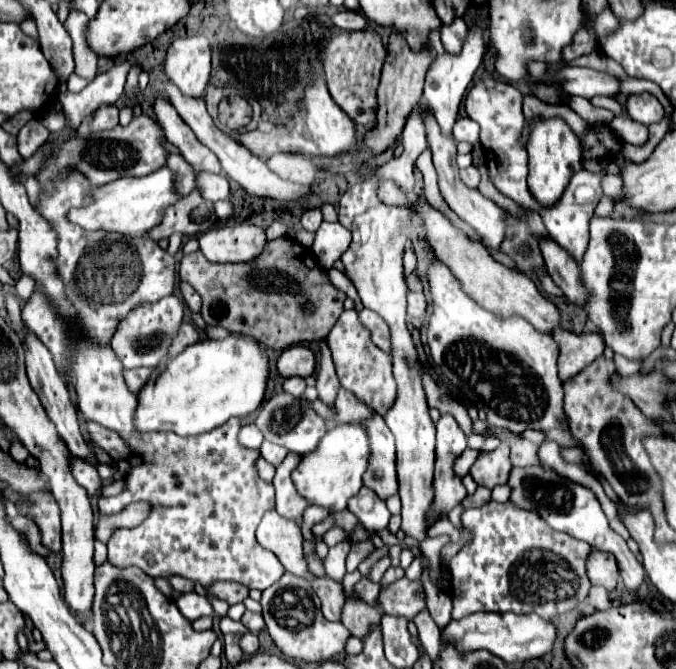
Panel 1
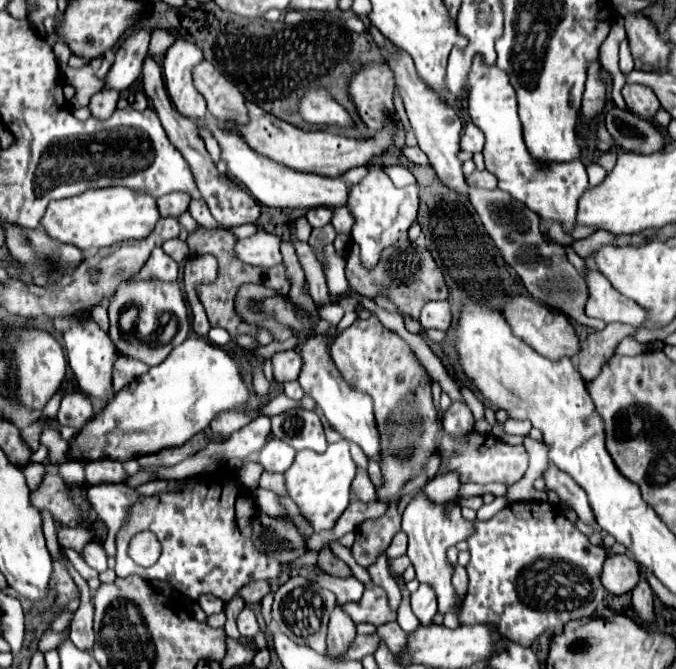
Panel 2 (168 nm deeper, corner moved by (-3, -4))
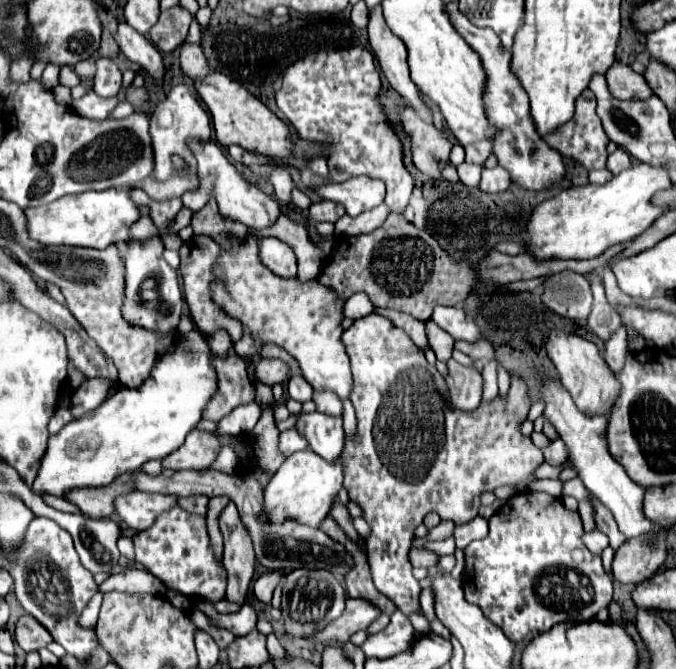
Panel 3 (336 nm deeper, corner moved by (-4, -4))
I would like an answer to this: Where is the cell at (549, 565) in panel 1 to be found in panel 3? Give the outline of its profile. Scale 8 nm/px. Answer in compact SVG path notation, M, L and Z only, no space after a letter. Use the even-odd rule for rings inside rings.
M521 493L521 499L513 497L489 519L489 535L481 541L471 541L465 547L465 571L463 571L463 589L465 599L481 607L483 615L505 631L505 635L521 643L525 637L549 631L557 623L581 623L591 621L601 607L611 603L613 579L601 563L601 555L591 553L583 541L583 527L579 513L567 511L561 499L547 493Z

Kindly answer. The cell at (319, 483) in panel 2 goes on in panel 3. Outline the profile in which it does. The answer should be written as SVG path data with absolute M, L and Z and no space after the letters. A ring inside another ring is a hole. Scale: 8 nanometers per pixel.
M311 449L289 455L265 487L265 513L261 523L281 523L287 517L293 517L303 525L319 527L343 489L343 475L345 467L341 457L335 461L325 461Z

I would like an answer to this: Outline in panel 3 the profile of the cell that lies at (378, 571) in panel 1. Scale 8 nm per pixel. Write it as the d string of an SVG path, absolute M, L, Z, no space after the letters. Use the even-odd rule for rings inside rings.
M411 549L411 551L409 551L409 561L411 561L413 567L429 567L429 563L435 565L437 559L439 559L439 557L437 557L435 553L429 555L427 549Z

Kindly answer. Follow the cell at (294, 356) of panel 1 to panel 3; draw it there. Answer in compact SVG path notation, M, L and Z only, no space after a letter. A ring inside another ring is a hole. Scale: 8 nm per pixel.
M261 359L255 367L257 379L265 385L275 385L275 383L283 383L287 373L289 373L289 365L281 359Z

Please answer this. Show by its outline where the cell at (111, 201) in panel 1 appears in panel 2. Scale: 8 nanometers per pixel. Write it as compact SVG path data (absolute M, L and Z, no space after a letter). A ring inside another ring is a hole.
M102 187L88 189L76 197L68 197L62 201L52 201L48 205L48 211L40 219L40 225L52 239L60 243L70 243L80 249L100 249L126 239L140 239L152 233L158 219L160 213L156 209L154 197L134 195L134 191L130 191L128 187Z

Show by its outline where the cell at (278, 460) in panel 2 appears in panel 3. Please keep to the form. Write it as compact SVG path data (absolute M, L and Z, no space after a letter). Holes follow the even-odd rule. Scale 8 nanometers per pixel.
M295 429L283 431L283 433L279 435L279 451L281 451L285 457L289 457L289 455L295 453L295 451L303 451L305 447L307 447L307 441L305 441L301 435L297 435Z

